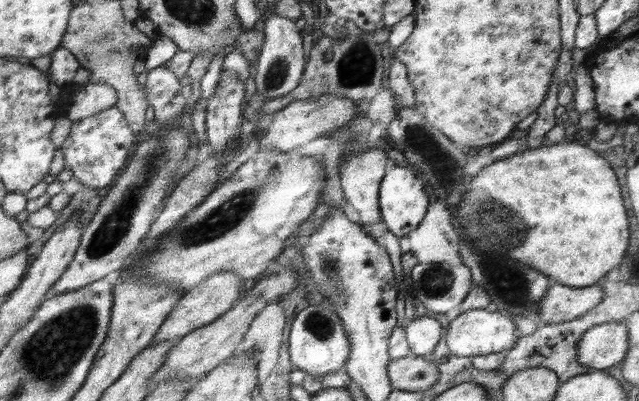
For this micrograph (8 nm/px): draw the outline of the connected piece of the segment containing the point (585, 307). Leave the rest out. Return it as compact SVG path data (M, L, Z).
M553 283L536 307L543 324L556 324L581 318L593 310L605 298L601 286L585 288L568 287L566 284Z

